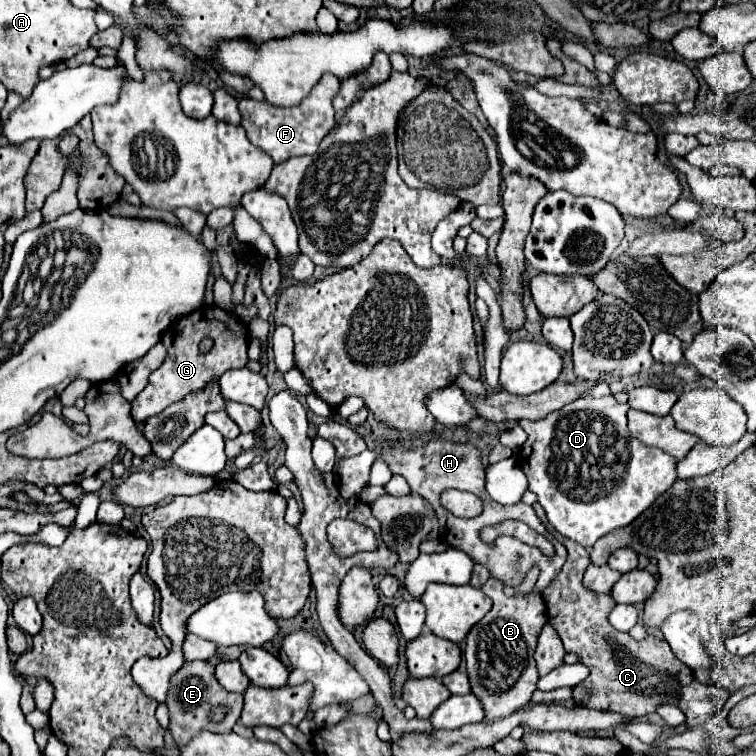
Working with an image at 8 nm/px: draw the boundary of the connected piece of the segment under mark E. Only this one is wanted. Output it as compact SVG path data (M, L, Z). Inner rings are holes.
M184 662L180 672L172 678L172 688L168 690L166 706L170 710L170 732L176 740L176 744L184 746L194 736L198 736L202 730L210 730L216 734L232 732L232 726L236 724L236 720L240 718L240 712L242 712L242 694L220 688L220 684L214 676L214 666L210 662ZM216 704L228 704L228 708L230 708L224 722L220 722L220 724L212 724L208 720L208 712Z

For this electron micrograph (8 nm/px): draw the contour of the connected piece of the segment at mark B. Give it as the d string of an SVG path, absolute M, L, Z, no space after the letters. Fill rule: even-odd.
M488 578L480 590L494 600L492 610L466 636L466 664L472 692L480 698L486 710L486 722L504 718L510 712L524 708L536 690L538 672L534 662L536 640L546 624L546 604L538 592L524 596L506 596L504 582Z

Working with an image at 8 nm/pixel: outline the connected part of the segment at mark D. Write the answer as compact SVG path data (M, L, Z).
M580 398L552 414L544 420L518 420L518 424L528 434L528 440L518 452L518 462L530 482L530 490L538 496L538 502L546 510L550 524L566 538L578 542L584 548L592 548L604 534L628 526L636 516L640 516L662 492L666 492L676 476L676 458L660 448L652 448L636 440L626 422L628 404L616 402L616 398Z

